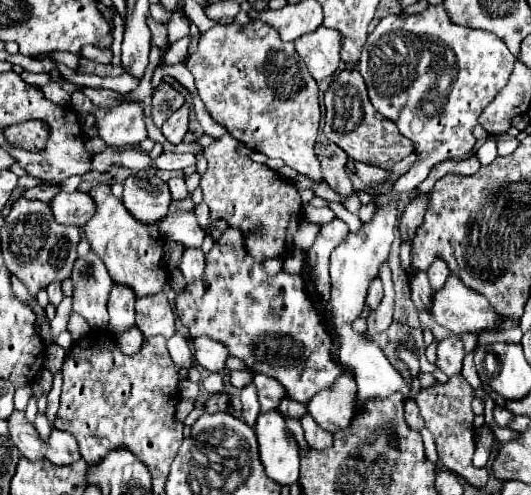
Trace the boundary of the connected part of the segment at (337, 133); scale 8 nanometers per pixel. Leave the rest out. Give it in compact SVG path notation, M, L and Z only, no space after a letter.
M356 68L338 74L338 78L330 84L328 92L324 94L324 104L324 136L336 146L340 146L352 160L390 170L396 162L414 152L412 142L408 142L408 138L404 138L400 130L396 130L396 124L374 110L368 98L366 84Z

